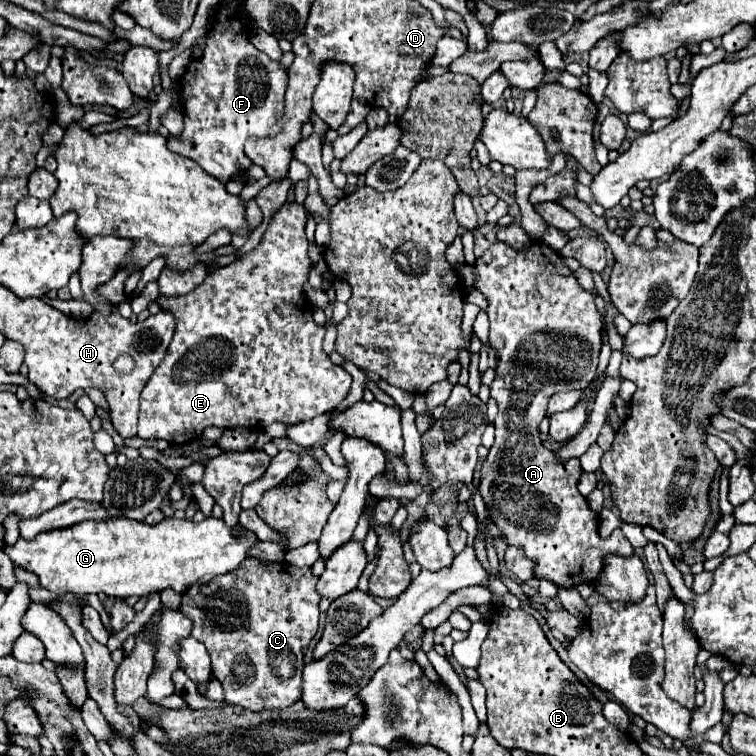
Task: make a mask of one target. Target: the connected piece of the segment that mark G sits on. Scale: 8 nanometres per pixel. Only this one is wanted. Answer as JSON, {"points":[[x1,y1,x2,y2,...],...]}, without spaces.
{"points":[[118,517,112,521,86,521,58,531,44,531,32,541,20,537,14,545,4,545,4,553,16,567,36,573,40,587,52,593,74,593,76,597,92,593,104,593,108,597,142,597,148,593,160,593,168,587,176,593,184,593,196,581,208,581,214,575,240,567,240,563,248,557,248,549,256,543,256,535,244,527,238,529,240,537,234,537,222,519,214,517,208,517,202,523,194,523,190,519,164,519,158,525]]}

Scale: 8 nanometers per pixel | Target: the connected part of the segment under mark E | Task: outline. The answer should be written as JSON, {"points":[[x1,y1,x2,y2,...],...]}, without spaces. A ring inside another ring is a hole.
{"points":[[284,203,270,219,268,229,264,231,260,243,256,245,256,249,252,249,250,253,242,255,236,263,226,265,216,269,214,273,207,275,206,279,197,287,194,287,188,295,182,297,158,297,156,301,170,311,176,319,178,319,178,327,174,333,174,339,166,351,166,357,162,359,162,363,156,367,154,375,148,379,146,387,142,389,140,395,140,415,138,415,138,437,142,439,164,439,168,443,190,443,190,439,196,439,202,435,202,431,210,425,222,427,222,429,230,429,230,427,248,427,248,429,264,429,266,425,278,421,278,423,286,423,286,425,294,425,294,423,302,423,308,421,316,415,322,413,330,413,332,409,336,409,348,395,350,385,352,385,352,375,344,369,338,367,330,361,330,357,322,351,322,339,324,339,324,327,316,325,312,319,312,305,308,305,306,297,304,297,304,283,308,281,308,271,310,271,310,257,308,257,308,241,304,235,304,225,306,225,306,211,302,205,298,203]]}

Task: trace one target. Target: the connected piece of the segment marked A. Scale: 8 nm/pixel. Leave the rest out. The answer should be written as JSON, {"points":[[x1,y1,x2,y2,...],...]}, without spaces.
{"points":[[532,239,530,241,530,247,522,249,522,251,516,251,504,243,494,243,490,245,484,255,480,259,476,259,476,265,474,267,468,267,468,265,460,265,458,267,458,273,460,273,460,281,464,287,474,287,478,291,482,291,486,297,488,297,488,319,490,319,490,345,498,351,498,367,496,367,496,377,490,385,490,397,496,401,498,405,498,415,496,415,496,421,494,421,494,427,496,427,496,439,494,439,494,445,490,447,490,453,486,457,486,463,482,465,480,469,480,481,478,481,478,491,492,515,492,521,498,525,498,529,502,531,504,535,504,541,508,545,520,545,526,553,528,559,532,559,536,563,536,577,538,579,550,579,552,583,556,583,558,587,576,587,580,583,594,583,596,577,600,575,602,571,602,559,610,553,616,553,616,555,632,555,632,545,628,543,626,535,622,533,622,529,616,529,608,539,602,539,598,535,598,517,590,511,586,499,580,495,580,491,576,489,578,485,578,479,582,475,582,469,580,469,580,461,578,459,570,459,566,465,558,463,554,457,554,451,548,451,542,441,540,441,540,433,538,433,538,425,540,425,540,419,544,419,548,413,546,413,546,407,548,407,548,399,558,393,558,391,570,391,570,389,578,389,578,391,584,391,592,381,594,381,594,375,596,375,596,367,598,367,598,355,600,355,600,347,602,347,602,337,600,337,600,329,602,329,602,315,600,311,596,309,594,305,594,297,590,291,582,289,574,277,574,273,568,269,568,265,564,263,564,257,560,253,556,253,552,247,548,247,544,241,540,239]]}

